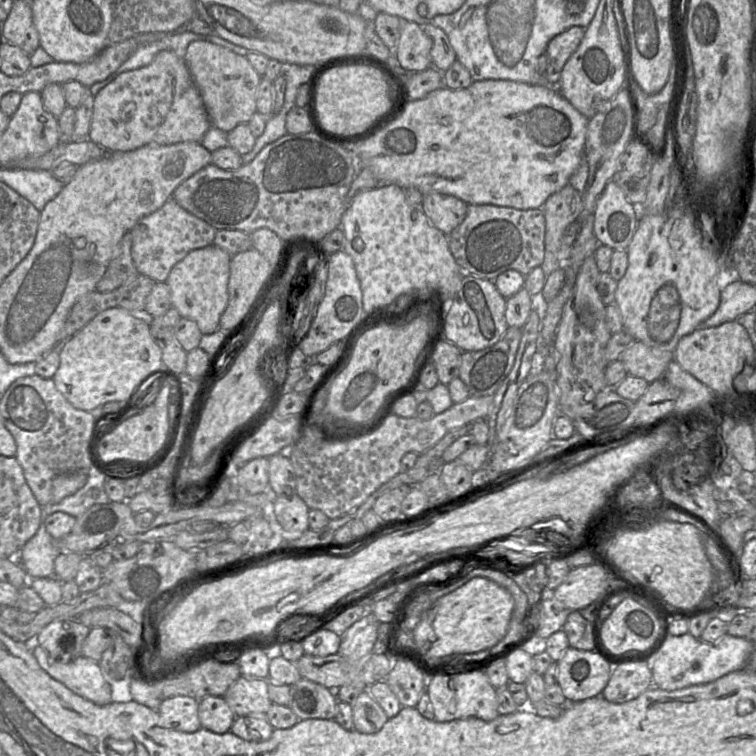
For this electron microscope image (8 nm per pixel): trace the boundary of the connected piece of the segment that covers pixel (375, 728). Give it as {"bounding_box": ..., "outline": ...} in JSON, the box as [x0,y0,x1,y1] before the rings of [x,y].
{"bounding_box":[352,691,389,734],"outline":[[[367,691],[357,697],[352,713],[354,730],[363,734],[377,733],[389,719],[382,707]]]}

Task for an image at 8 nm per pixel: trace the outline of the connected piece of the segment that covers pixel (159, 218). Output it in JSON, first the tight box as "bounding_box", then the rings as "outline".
{"bounding_box":[130,198,216,283],"outline":[[[170,198],[161,208],[140,219],[130,230],[133,263],[140,275],[164,283],[174,265],[190,251],[212,245],[216,232],[210,224],[192,215]]]}

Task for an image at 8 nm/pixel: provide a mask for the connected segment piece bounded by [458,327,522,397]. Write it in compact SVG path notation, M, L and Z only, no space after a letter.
M508 327L494 345L462 353L458 378L467 386L469 397L494 395L514 365L521 336L521 328Z

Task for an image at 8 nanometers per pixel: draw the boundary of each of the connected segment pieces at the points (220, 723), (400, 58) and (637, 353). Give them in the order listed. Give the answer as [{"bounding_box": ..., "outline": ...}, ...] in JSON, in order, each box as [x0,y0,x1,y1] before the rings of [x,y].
[{"bounding_box":[198,696,236,734],"outline":[[[207,696],[199,700],[198,716],[202,728],[218,734],[229,732],[236,718],[220,696]]]},{"bounding_box":[394,19,432,72],"outline":[[[400,19],[400,38],[394,49],[394,59],[406,70],[421,72],[432,65],[431,39],[415,22]]]},{"bounding_box":[619,341,673,383],"outline":[[[633,341],[619,355],[619,360],[623,362],[628,375],[642,378],[648,383],[662,378],[673,359],[673,352],[651,348],[641,341]]]}]

